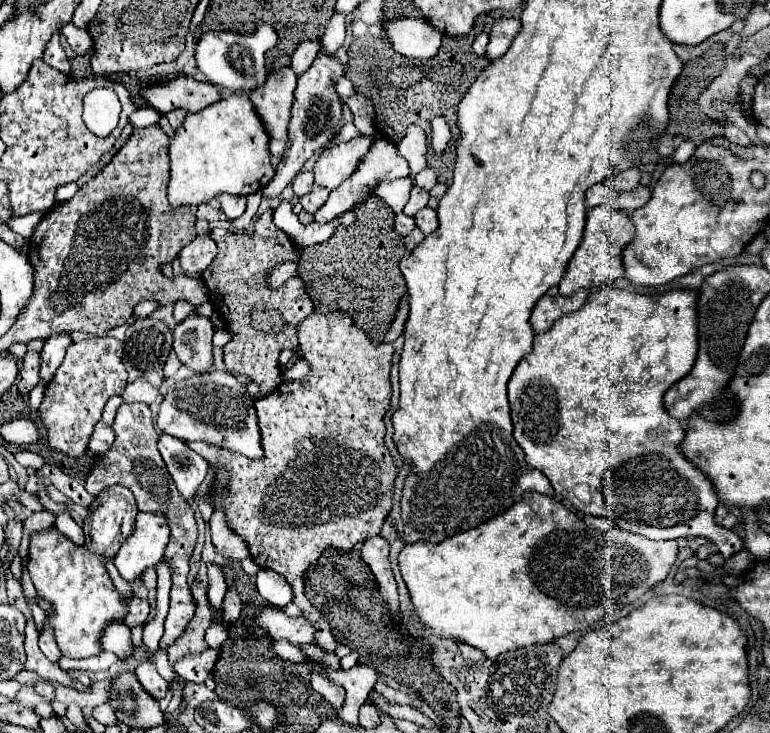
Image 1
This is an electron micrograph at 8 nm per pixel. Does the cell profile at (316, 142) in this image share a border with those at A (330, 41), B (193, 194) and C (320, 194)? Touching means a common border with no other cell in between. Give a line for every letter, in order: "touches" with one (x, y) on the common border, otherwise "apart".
A: touches (326, 54)
B: touches (271, 180)
C: apart

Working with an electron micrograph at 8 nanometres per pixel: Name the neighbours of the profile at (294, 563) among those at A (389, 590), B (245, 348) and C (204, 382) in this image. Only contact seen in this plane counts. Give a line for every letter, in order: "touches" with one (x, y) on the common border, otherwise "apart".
A: touches (368, 538)
B: touches (297, 330)
C: touches (236, 451)

